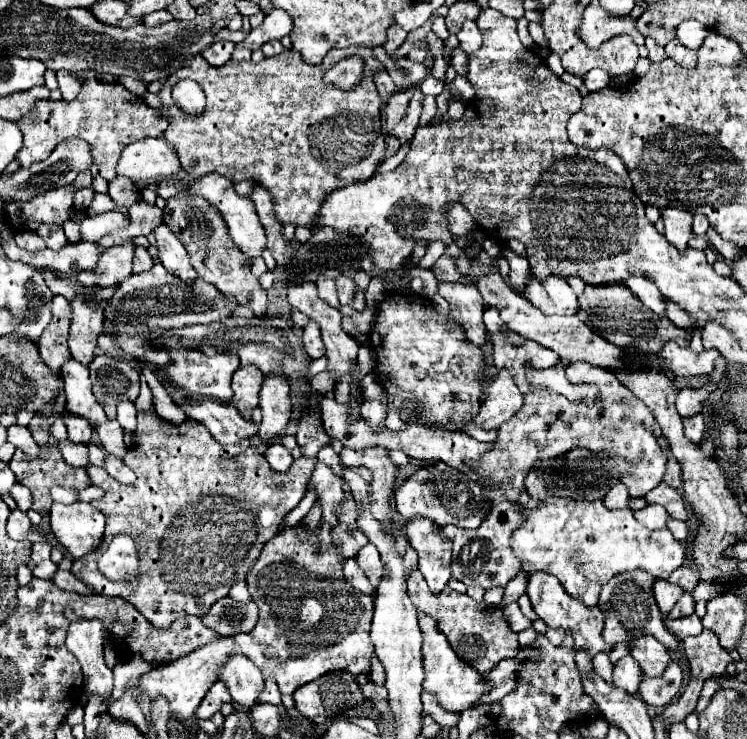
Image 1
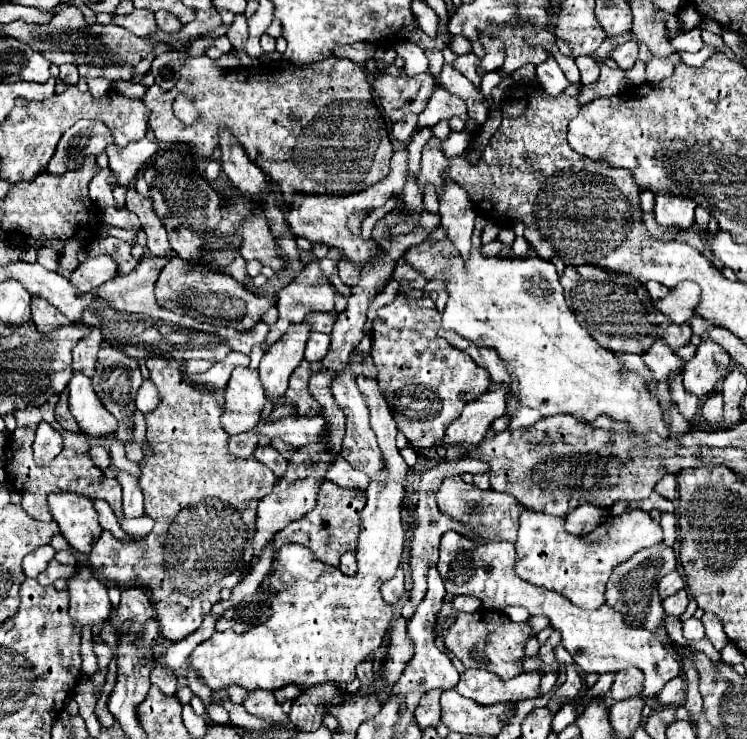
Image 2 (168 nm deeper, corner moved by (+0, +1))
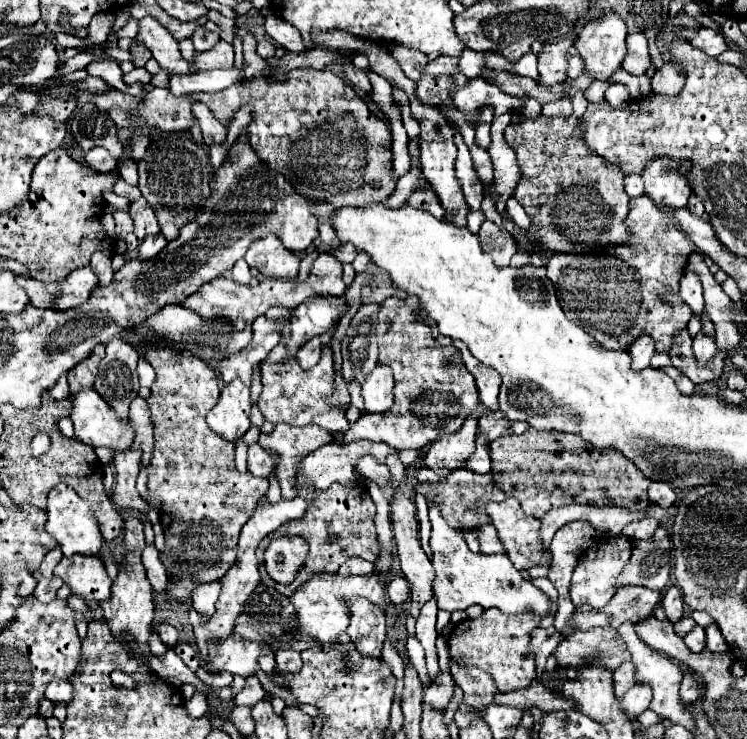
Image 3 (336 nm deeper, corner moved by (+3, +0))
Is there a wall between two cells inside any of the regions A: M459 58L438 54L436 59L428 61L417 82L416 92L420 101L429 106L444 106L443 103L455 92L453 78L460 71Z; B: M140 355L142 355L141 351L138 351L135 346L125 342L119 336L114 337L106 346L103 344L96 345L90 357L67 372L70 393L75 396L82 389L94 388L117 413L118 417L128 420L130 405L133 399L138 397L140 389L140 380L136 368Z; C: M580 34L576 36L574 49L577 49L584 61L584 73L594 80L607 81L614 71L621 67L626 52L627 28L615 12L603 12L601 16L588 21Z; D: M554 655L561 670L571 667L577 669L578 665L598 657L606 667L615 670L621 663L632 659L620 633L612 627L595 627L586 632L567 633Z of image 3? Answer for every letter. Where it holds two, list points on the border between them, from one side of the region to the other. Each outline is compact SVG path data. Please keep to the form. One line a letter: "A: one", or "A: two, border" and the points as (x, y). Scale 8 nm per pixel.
A: one
B: two, border (106, 346), (105, 354), (97, 365), (97, 373), (93, 381), (94, 387)
C: one
D: one

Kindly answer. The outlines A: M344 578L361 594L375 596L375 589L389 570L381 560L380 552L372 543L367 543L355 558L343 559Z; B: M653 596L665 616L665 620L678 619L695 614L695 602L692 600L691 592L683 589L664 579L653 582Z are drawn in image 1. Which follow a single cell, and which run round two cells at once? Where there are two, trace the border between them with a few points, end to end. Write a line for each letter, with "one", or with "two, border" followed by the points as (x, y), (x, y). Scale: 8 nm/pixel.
A: two, border (355, 558), (364, 574), (374, 590)
B: two, border (685, 592), (674, 604), (664, 615)

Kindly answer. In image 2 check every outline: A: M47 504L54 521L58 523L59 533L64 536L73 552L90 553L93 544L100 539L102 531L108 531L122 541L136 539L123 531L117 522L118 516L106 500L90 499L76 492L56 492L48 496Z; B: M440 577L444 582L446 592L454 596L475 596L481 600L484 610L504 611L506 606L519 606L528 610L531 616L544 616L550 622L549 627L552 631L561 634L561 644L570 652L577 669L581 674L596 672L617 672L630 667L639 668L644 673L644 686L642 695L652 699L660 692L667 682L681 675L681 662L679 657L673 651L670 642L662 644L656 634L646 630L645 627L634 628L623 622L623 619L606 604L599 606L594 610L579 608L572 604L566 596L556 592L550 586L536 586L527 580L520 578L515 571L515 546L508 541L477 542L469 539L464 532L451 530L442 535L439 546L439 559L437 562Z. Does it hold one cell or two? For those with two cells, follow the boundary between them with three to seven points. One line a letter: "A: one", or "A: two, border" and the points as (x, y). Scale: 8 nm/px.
A: two, border (93, 499), (93, 507), (98, 516), (99, 526), (103, 530)
B: one

